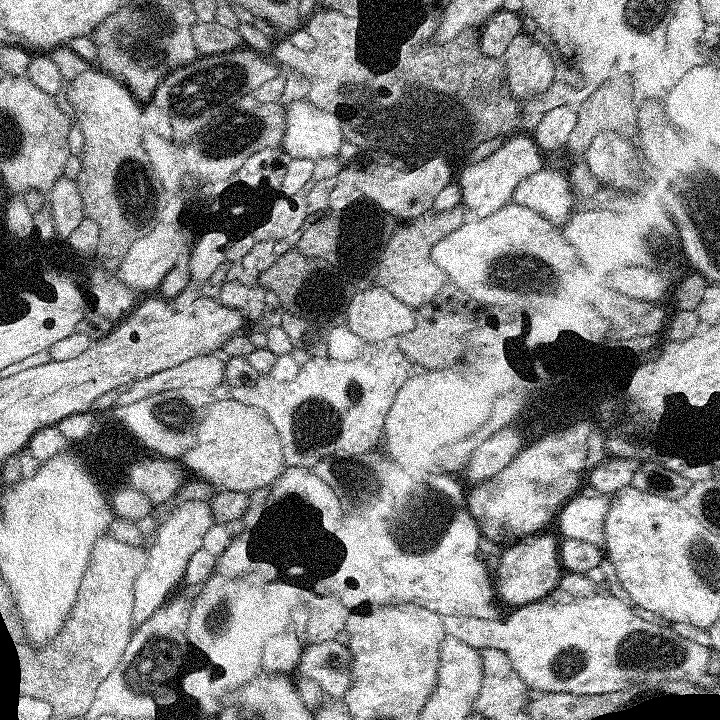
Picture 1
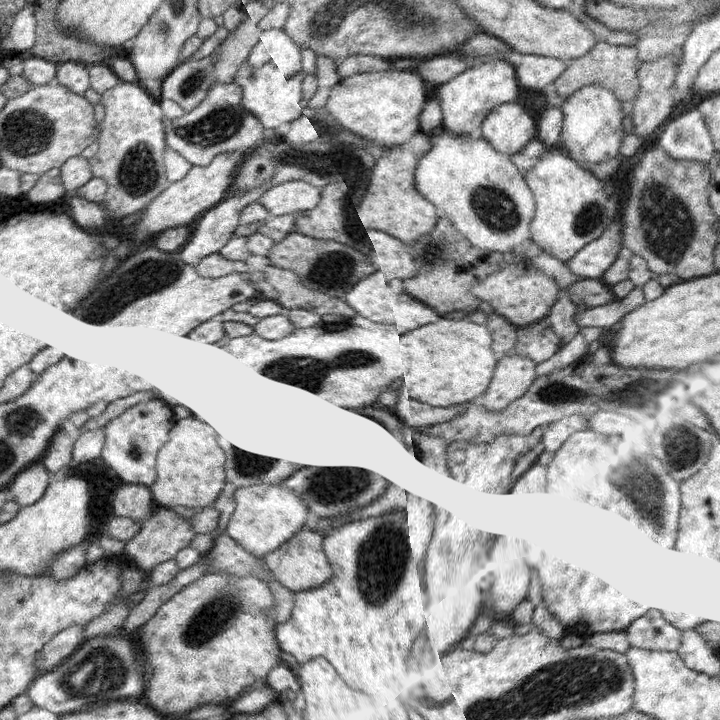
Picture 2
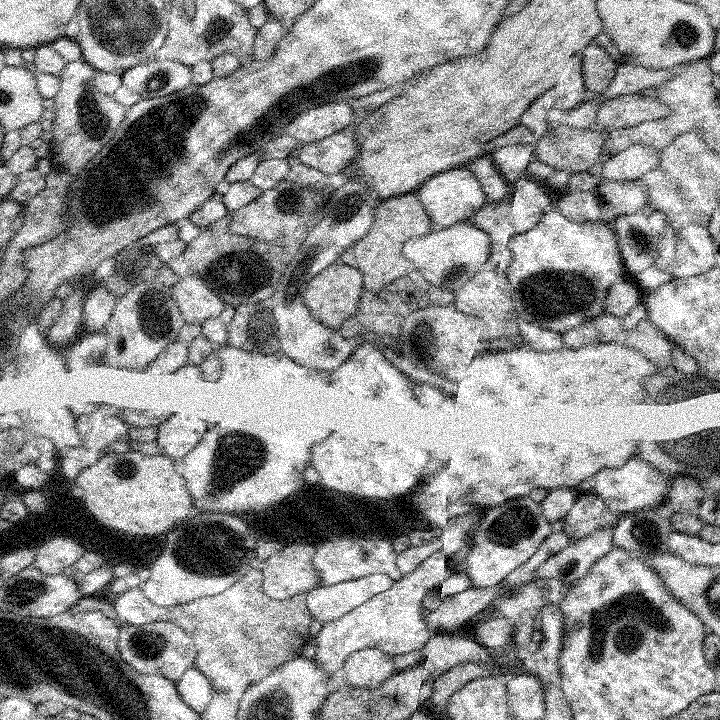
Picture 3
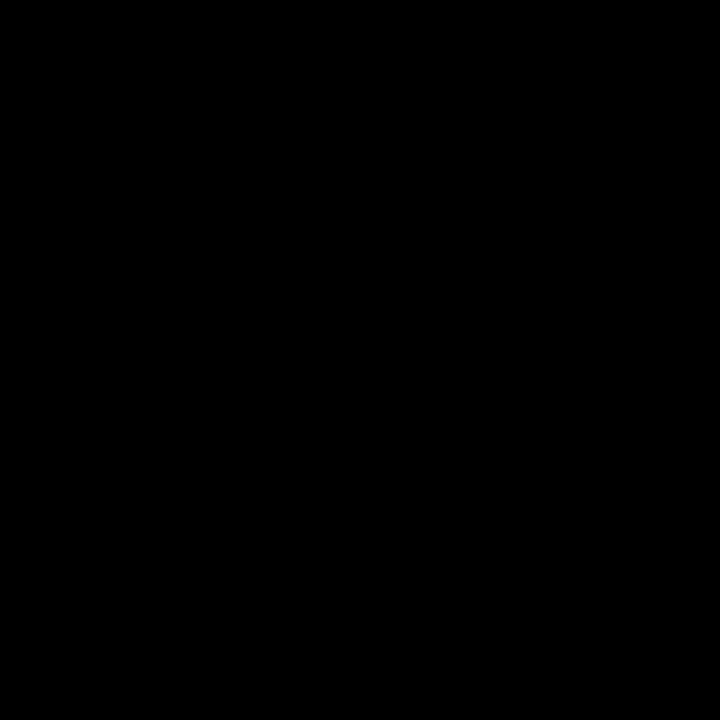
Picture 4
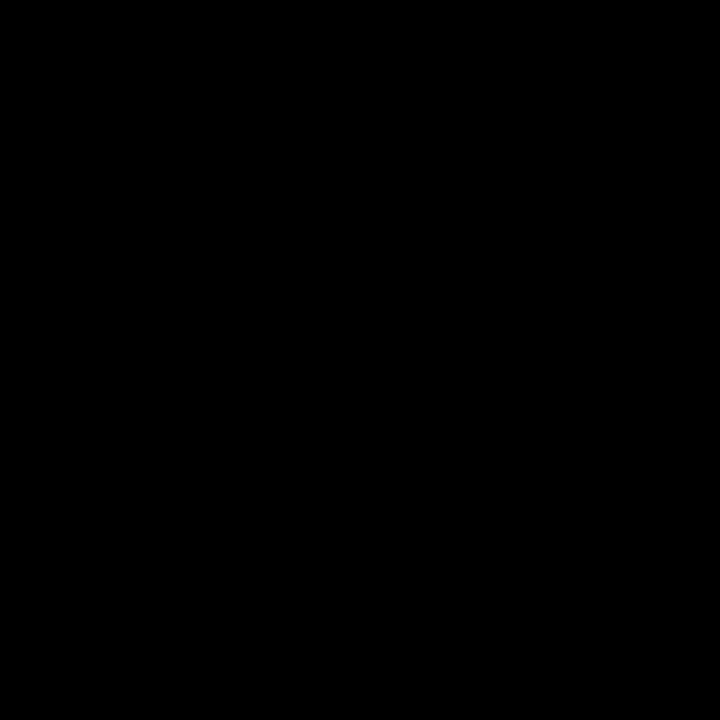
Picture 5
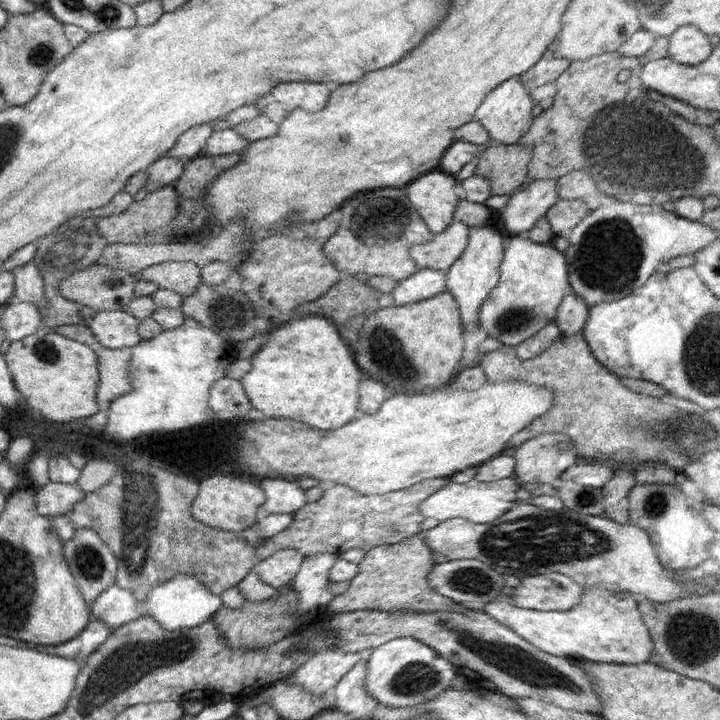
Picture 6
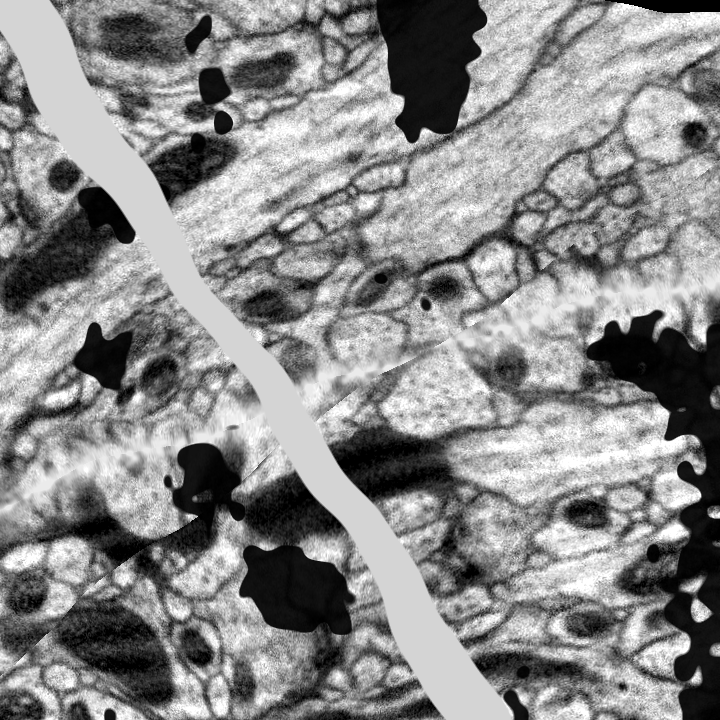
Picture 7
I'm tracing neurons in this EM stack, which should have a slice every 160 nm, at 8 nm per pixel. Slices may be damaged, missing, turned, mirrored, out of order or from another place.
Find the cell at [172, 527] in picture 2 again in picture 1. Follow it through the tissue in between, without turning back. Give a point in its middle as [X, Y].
[169, 561]

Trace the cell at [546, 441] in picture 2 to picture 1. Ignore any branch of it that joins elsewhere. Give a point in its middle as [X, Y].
[615, 474]

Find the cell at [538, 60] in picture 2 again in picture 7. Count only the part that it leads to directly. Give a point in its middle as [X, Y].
[525, 233]

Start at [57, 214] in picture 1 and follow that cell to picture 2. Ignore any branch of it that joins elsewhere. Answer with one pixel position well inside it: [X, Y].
[77, 172]

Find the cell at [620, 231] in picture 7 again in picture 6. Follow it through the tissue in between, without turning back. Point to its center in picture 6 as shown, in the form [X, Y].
[506, 166]

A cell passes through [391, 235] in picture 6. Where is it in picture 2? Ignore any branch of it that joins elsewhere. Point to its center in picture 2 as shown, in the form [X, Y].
[395, 208]

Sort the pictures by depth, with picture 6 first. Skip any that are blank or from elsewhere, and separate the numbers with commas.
6, 7, 3, 1, 2

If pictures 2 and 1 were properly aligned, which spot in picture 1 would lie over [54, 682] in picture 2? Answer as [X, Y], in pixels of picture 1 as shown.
[115, 683]

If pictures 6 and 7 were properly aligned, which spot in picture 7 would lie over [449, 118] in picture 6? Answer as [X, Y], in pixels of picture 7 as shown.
[512, 191]

